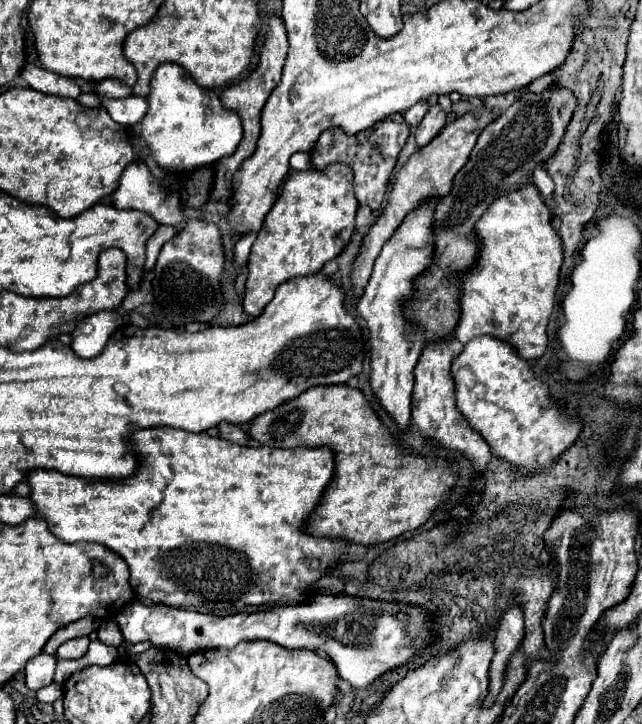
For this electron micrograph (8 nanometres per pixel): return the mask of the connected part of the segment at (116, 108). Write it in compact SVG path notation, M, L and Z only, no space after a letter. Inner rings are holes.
M128 96L124 100L100 98L100 106L106 108L106 112L112 116L112 120L122 126L132 126L132 124L140 122L148 108L146 98L138 98L138 96Z

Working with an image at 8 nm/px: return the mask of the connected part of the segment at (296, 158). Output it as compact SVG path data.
M304 152L294 154L294 156L290 158L290 166L292 166L292 170L308 170L308 168L312 168L310 154L304 154Z

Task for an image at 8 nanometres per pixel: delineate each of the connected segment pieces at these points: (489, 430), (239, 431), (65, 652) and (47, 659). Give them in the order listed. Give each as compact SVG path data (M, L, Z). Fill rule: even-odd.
M498 338L470 340L452 360L452 378L460 414L486 440L494 456L514 464L520 476L548 470L580 434L580 422L560 412L548 396L548 386L534 378L530 364Z
M228 422L218 424L218 434L220 434L220 438L224 438L228 442L236 442L236 444L242 444L242 446L250 444L250 438L244 432L244 428L236 426L236 424L228 424Z
M86 636L68 640L68 642L64 642L64 644L58 648L56 658L58 658L58 660L74 660L74 658L82 658L82 656L86 654L86 650L88 650L88 644L90 644L90 640L88 640Z
M40 652L26 664L26 686L30 690L40 690L42 686L52 684L54 678L54 668L56 668L56 658L50 654Z

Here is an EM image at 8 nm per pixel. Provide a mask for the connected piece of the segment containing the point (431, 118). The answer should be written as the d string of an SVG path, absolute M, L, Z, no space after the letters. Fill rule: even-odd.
M436 104L436 106L432 106L432 108L428 110L428 114L424 116L424 120L422 120L420 126L416 128L416 144L418 144L418 148L422 148L422 146L426 146L428 142L432 142L444 126L446 126L446 114L444 114L444 110Z

